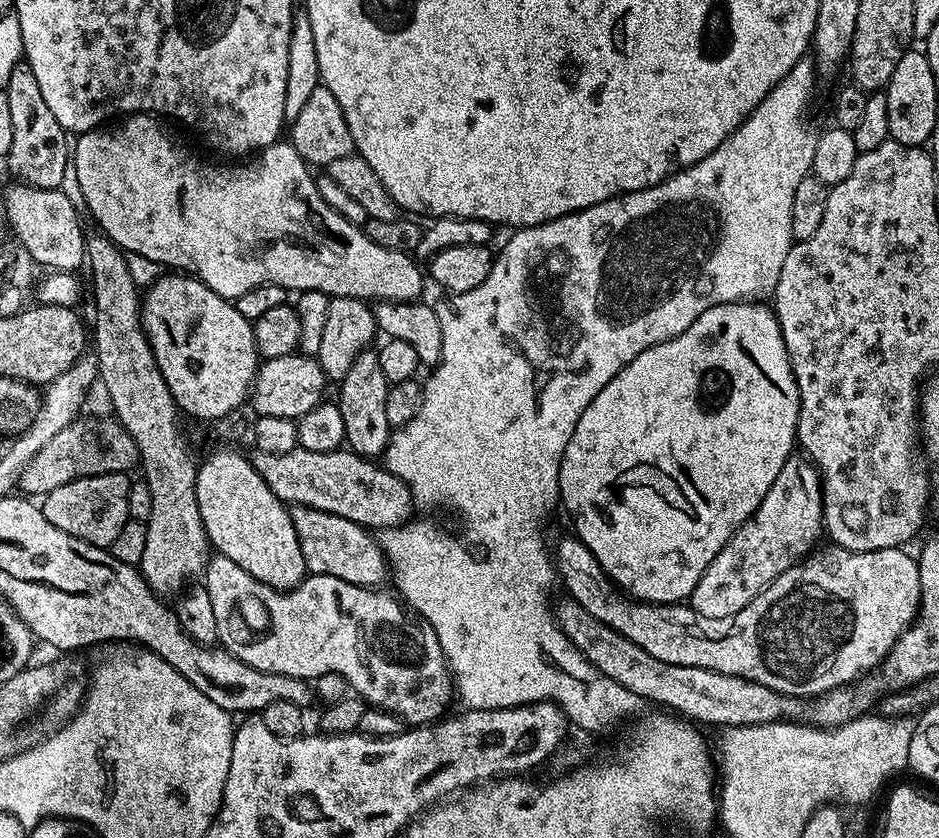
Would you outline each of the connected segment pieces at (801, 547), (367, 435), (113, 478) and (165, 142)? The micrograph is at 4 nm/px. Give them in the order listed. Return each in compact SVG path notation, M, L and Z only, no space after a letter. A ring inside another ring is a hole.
M800 454L788 457L774 486L766 490L766 498L756 513L722 546L722 550L694 586L690 607L706 618L727 621L742 606L754 602L778 574L786 574L817 547L816 539L824 532L824 490L819 472L811 460Z
M366 350L354 358L354 366L346 370L346 378L339 381L340 397L338 403L342 410L344 438L351 451L365 458L383 457L388 439L393 429L386 422L386 398L390 385L386 374L382 374L382 362L379 351Z
M123 472L98 474L78 478L74 482L66 482L66 486L58 486L58 490L50 490L50 494L42 500L46 522L58 526L58 530L66 530L66 534L74 534L74 538L82 538L82 542L111 549L114 538L118 538L122 526L126 526L130 519L128 499L133 481L128 479Z
M132 114L124 120L116 129L101 126L91 132L85 132L77 142L74 159L77 164L78 183L82 188L82 195L86 200L86 206L91 212L91 219L100 223L99 231L107 236L109 240L120 247L125 253L133 252L144 258L153 260L161 266L167 266L172 270L183 270L185 273L194 274L214 294L230 301L236 301L239 296L246 294L246 290L254 290L254 286L263 284L277 284L285 290L293 293L302 292L324 292L329 298L333 296L345 296L346 298L358 298L369 302L391 302L394 300L411 300L413 302L421 299L420 291L426 284L426 276L420 273L421 265L407 252L398 250L386 250L386 246L378 246L378 242L371 240L364 233L363 227L350 223L338 210L334 210L322 198L322 194L316 185L317 177L312 176L313 169L294 150L291 142L277 142L263 149L255 157L256 165L251 168L248 162L240 162L236 169L228 164L203 164L196 156L191 156L180 144L172 141L172 136L163 128L161 121L152 114Z

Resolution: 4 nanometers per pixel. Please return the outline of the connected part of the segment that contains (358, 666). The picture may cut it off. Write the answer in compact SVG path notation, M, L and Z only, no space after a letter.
M219 554L209 559L202 587L210 594L210 606L214 606L214 619L218 621L218 641L224 651L258 670L309 682L322 674L342 674L349 689L365 704L393 712L408 726L435 724L449 711L452 700L454 704L454 677L438 634L395 591L387 592L387 587L363 588L342 582L342 578L308 574L298 587L279 592L254 574L246 574L238 562Z

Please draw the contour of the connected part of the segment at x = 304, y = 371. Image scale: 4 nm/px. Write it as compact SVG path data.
M293 354L264 360L256 370L256 380L250 393L250 405L252 404L256 416L290 418L297 421L325 399L324 384L326 385L326 377L320 361L315 356Z

